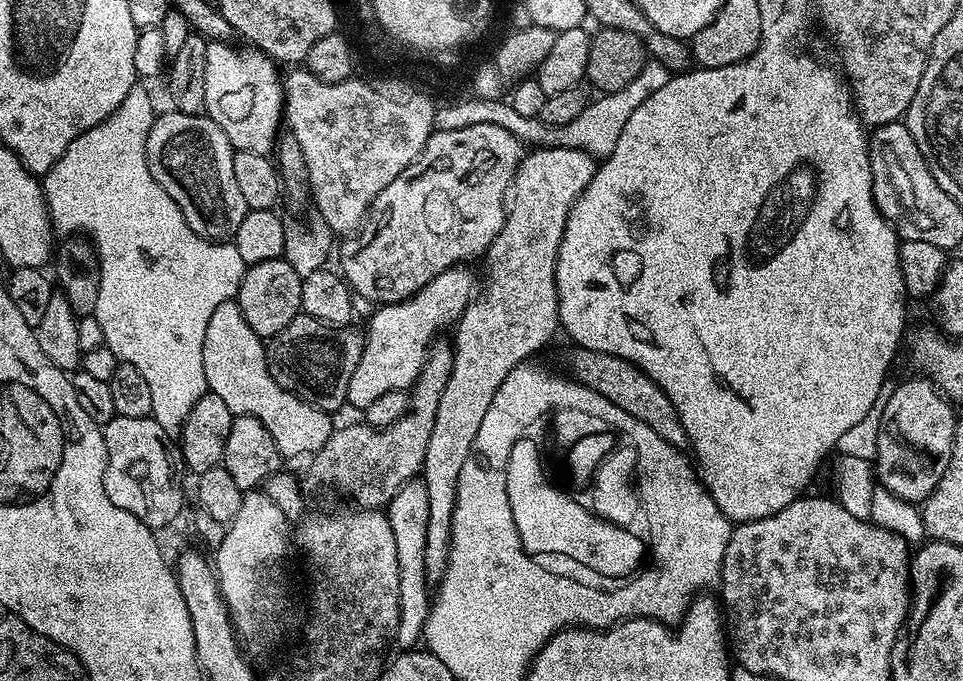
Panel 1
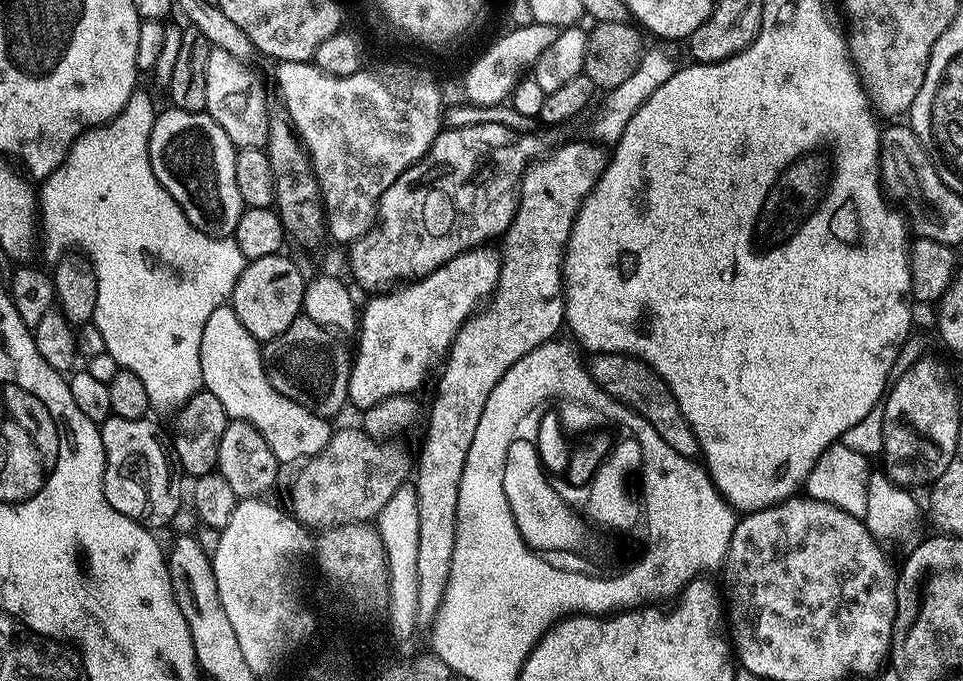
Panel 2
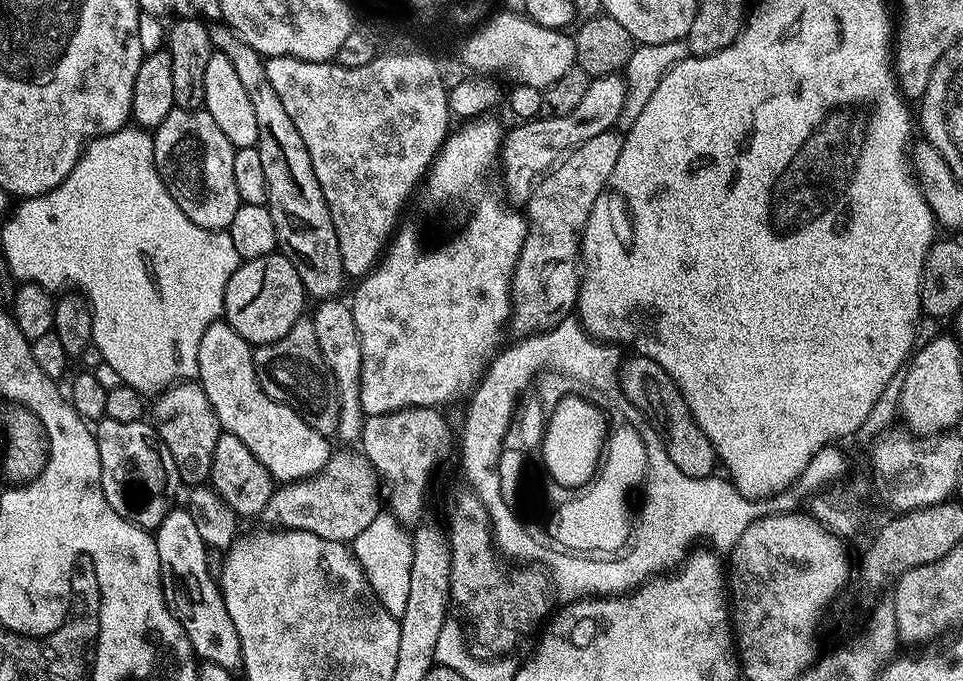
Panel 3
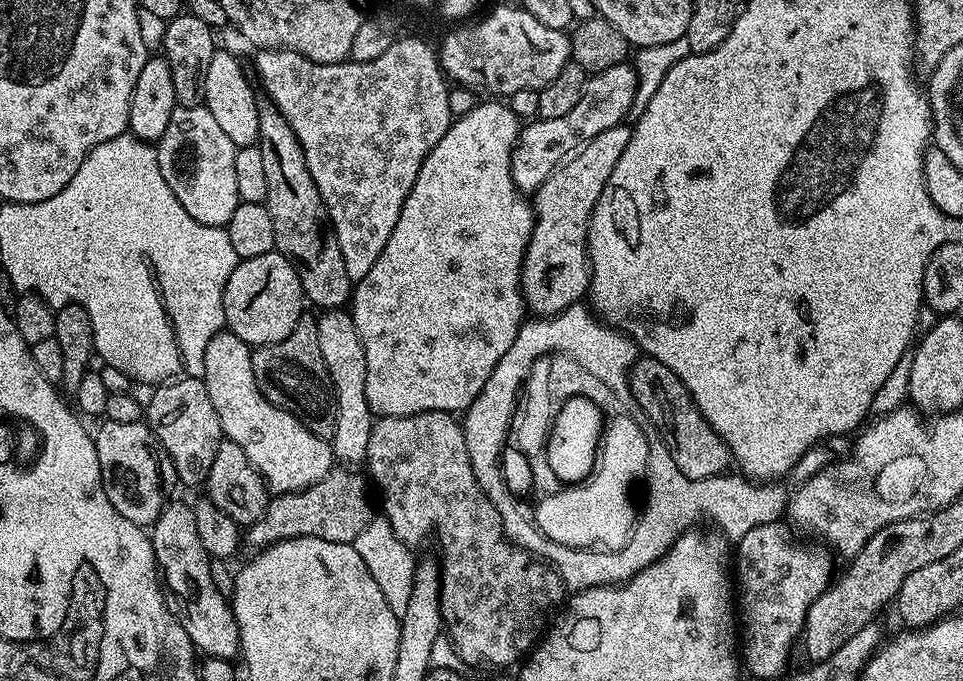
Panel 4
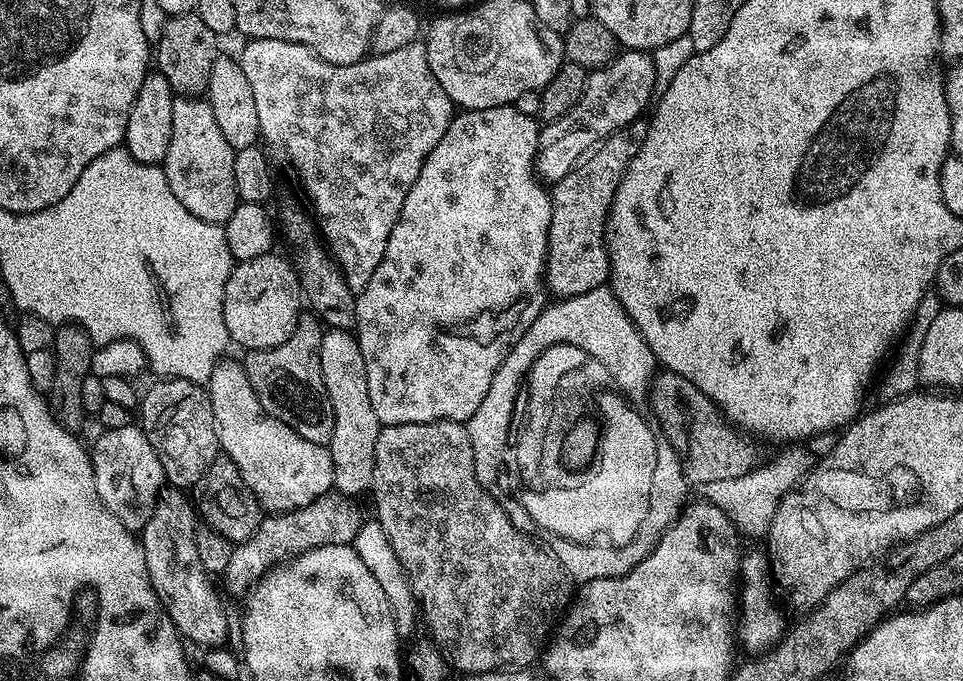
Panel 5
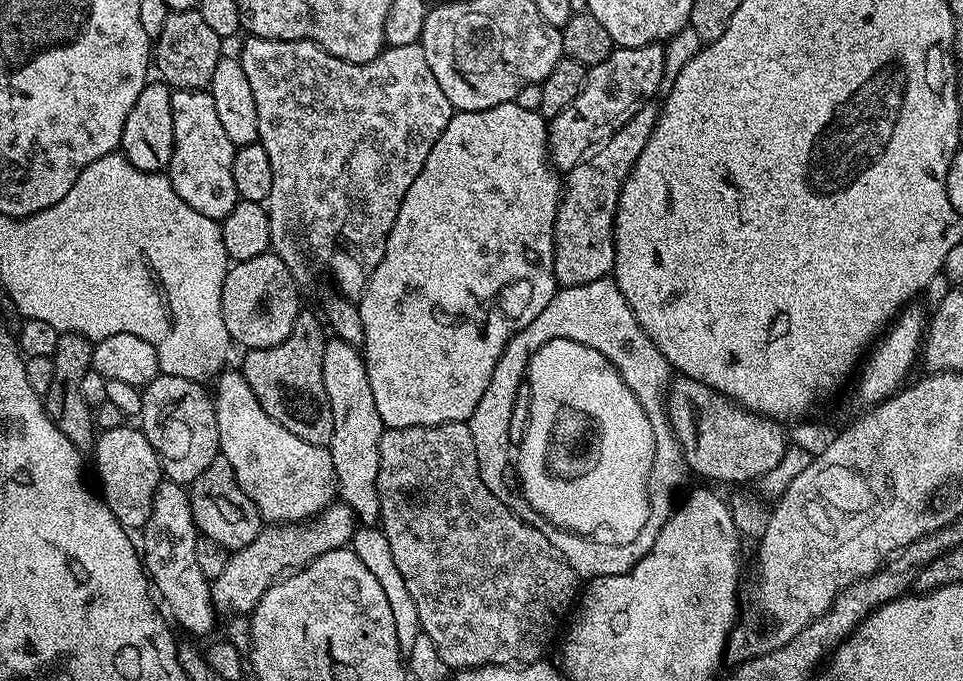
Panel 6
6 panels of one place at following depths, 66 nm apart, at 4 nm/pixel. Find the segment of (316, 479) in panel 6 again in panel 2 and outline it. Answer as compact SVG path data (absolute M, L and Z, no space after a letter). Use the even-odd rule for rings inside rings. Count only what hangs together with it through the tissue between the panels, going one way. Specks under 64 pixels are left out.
M231 306L214 310L206 326L202 326L200 361L203 391L214 394L214 398L222 402L222 410L226 410L228 417L245 420L252 426L281 465L288 466L295 460L310 460L328 445L333 425L328 425L331 423L325 417L306 410L306 406L290 402L290 398L278 394L278 390L270 386L270 378L266 378L264 369L261 341L255 340L250 330L238 322L238 314L234 314Z

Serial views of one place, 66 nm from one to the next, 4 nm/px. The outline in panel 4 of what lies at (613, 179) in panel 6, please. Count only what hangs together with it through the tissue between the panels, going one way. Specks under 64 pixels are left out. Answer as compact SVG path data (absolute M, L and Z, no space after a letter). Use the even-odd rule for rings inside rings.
M627 123L598 134L552 172L550 178L546 178L546 182L542 182L542 186L534 194L532 237L524 255L524 264L520 267L520 291L527 311L533 317L556 316L562 309L581 303L589 295L592 269L588 259L588 224L592 221L592 211L602 194L604 184L610 174L614 174L614 166L618 158L622 158L622 150L626 150L626 142L630 142L631 137L632 128Z

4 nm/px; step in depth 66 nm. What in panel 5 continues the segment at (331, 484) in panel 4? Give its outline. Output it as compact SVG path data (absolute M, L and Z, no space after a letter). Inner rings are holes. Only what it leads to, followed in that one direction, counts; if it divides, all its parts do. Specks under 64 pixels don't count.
M333 490L301 508L265 515L252 537L237 543L232 549L226 573L229 590L243 597L265 572L293 556L331 544L351 544L362 523L360 508L356 503L353 497Z

